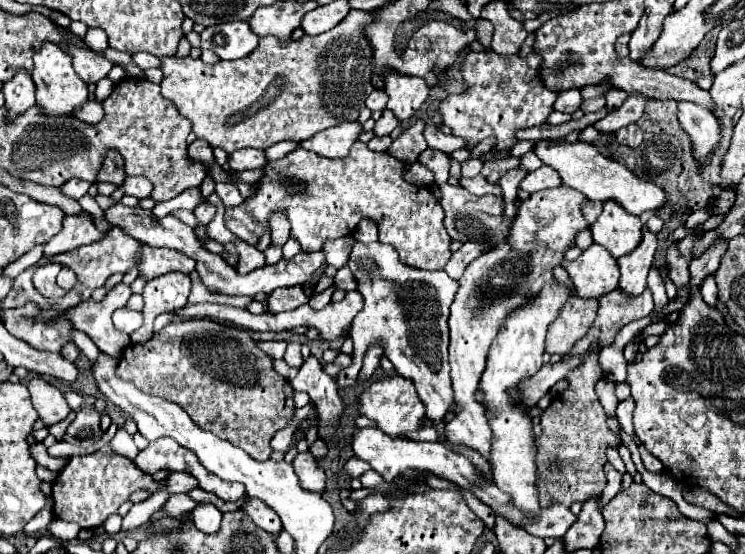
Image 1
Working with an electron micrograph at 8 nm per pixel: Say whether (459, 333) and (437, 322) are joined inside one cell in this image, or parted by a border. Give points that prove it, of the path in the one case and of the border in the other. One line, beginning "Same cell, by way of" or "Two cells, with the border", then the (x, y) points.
Two cells, with the border (454, 402), (454, 390), (450, 375), (451, 365), (449, 364), (448, 319), (450, 307), (459, 289), (459, 280)

